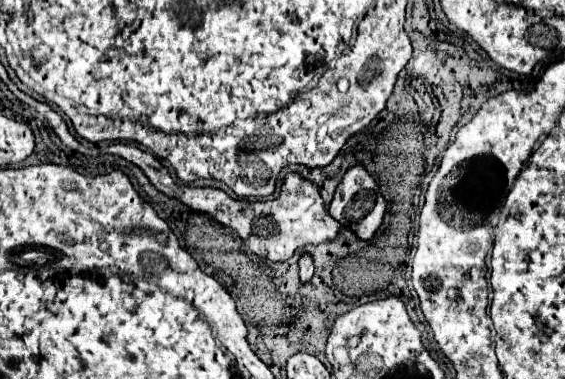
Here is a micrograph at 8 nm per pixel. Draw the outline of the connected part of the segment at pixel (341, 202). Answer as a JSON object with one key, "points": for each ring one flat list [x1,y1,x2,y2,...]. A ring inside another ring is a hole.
{"points":[[354,165,342,179,342,183,338,185,332,203,328,205,328,213,346,229,350,229,358,239,368,241,374,237,376,229,380,227,384,213,386,213,386,201,384,197,378,193,378,183,374,181,374,177,362,167,362,165]]}

